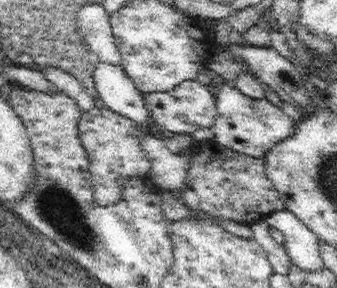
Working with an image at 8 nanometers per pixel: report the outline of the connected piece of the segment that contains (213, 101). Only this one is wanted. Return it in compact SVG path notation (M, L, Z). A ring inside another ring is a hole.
M198 80L180 83L170 92L153 92L145 96L155 123L158 123L163 130L167 129L173 134L187 133L187 135L191 135L199 129L209 129L218 114L217 95L209 92L207 86Z

